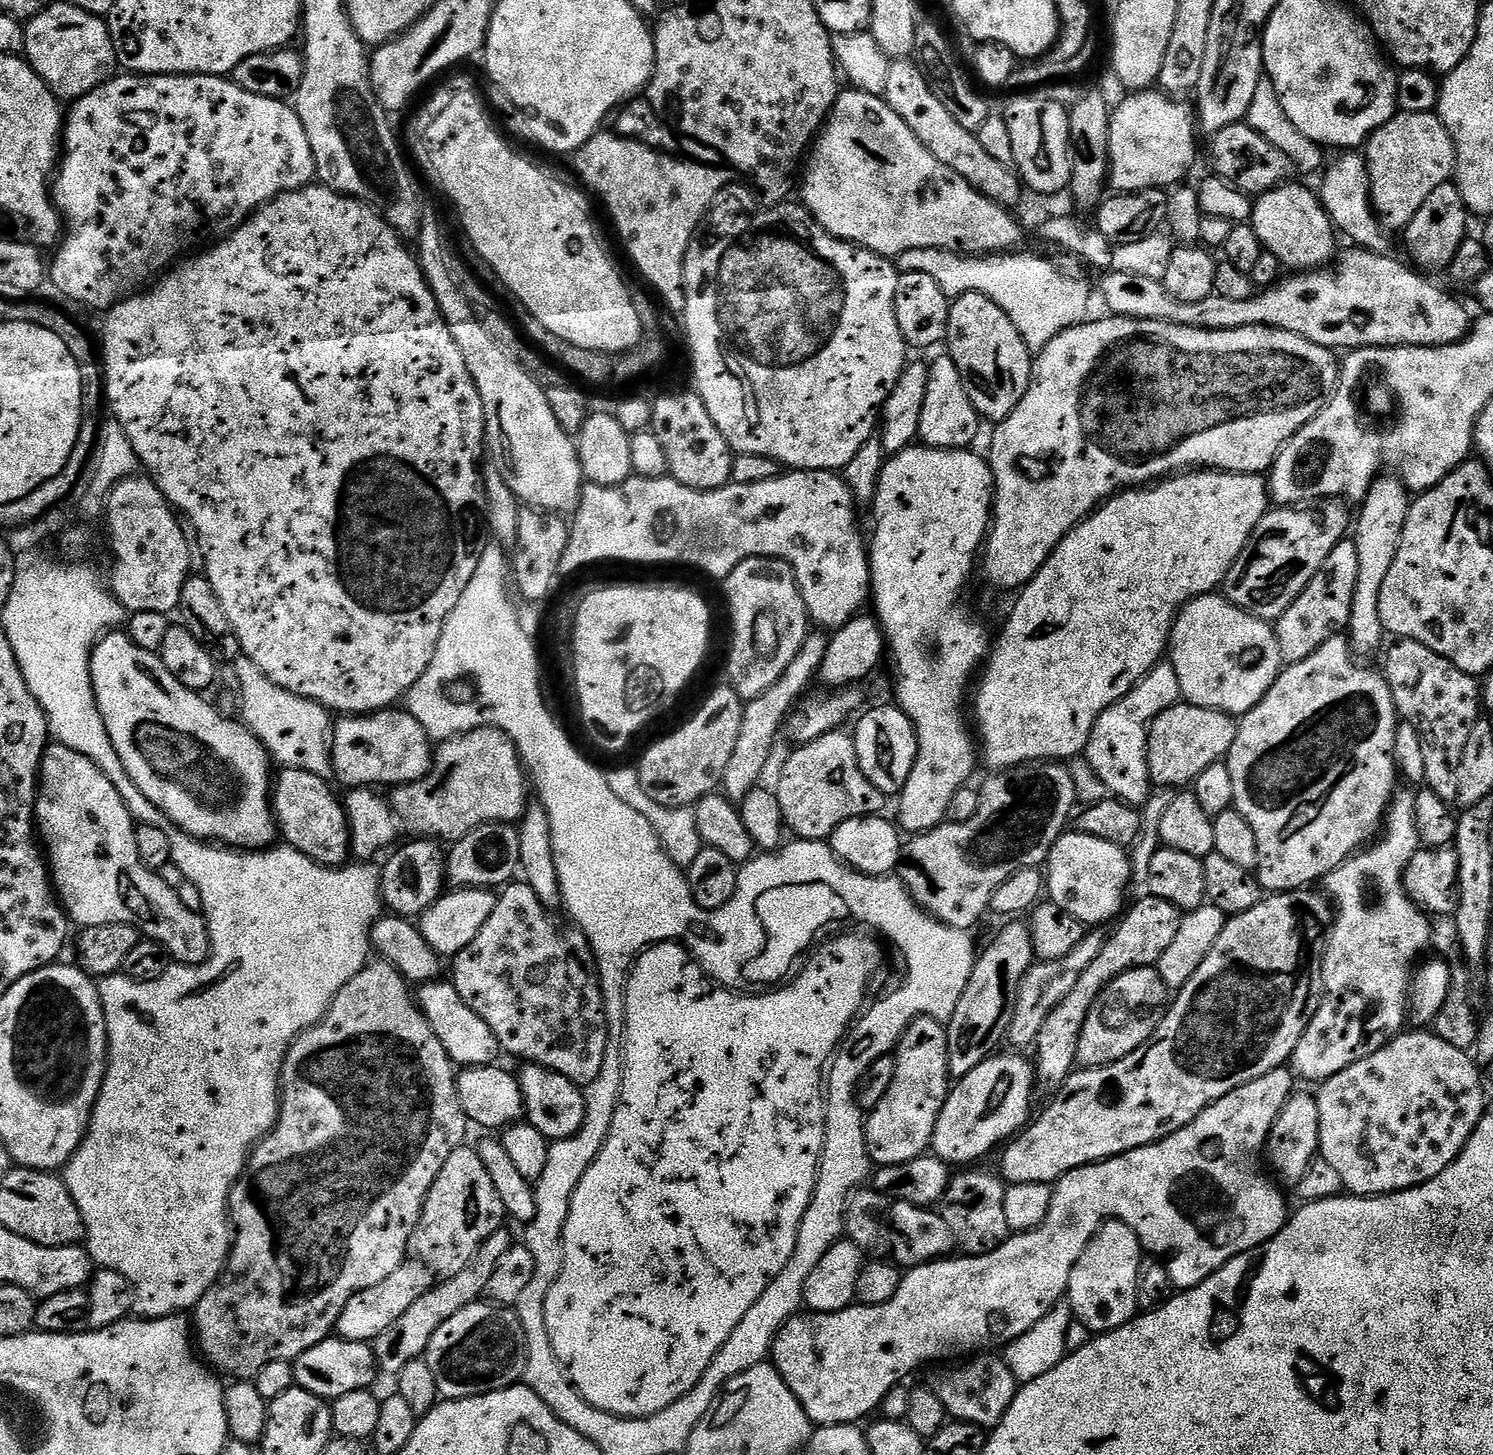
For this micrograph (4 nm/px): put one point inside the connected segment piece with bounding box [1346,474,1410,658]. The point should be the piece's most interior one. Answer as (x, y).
(1383, 510)

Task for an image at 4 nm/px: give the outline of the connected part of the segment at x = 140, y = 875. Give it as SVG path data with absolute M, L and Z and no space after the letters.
M52 742L44 750L44 761L40 764L38 795L36 797L35 827L46 853L54 891L71 923L80 924L81 929L107 924L129 924L145 937L154 938L166 950L170 950L173 961L182 964L204 964L212 953L212 936L208 932L208 921L201 913L186 910L179 891L171 888L160 877L159 871L147 868L138 854L136 841L137 821L126 806L122 794L80 752Z

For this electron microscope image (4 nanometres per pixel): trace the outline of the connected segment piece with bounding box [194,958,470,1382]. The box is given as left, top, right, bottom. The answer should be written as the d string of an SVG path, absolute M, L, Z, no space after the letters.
M373 959L354 978L350 978L342 990L338 990L323 1020L307 1028L288 1050L288 1057L284 1060L280 1115L276 1127L253 1148L244 1174L236 1181L228 1198L230 1224L234 1229L234 1243L228 1254L228 1264L220 1279L210 1286L210 1290L206 1290L194 1309L194 1332L198 1337L199 1351L203 1359L221 1373L229 1372L232 1378L248 1382L263 1368L270 1366L270 1362L294 1362L306 1354L310 1346L318 1346L318 1342L329 1339L336 1332L338 1318L354 1294L370 1286L378 1286L378 1282L386 1282L394 1270L405 1267L407 1260L404 1259L408 1252L410 1256L410 1245L420 1225L420 1215L424 1213L430 1190L442 1166L446 1166L446 1158L450 1158L450 1154L454 1154L454 1150L465 1143L464 1135L470 1129L468 1115L462 1110L456 1089L457 1065L446 1054L446 1046L442 1046L438 1034L420 1009L413 989L411 992L408 988L411 988L409 981L389 960Z

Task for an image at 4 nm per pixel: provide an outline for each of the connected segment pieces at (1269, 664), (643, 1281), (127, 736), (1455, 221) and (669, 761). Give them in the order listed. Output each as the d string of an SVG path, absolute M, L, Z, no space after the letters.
M1223 594L1199 596L1180 609L1179 614L1176 616L1176 621L1172 624L1172 634L1168 637L1168 652L1170 653L1170 663L1172 663L1174 670L1178 674L1178 686L1180 687L1181 697L1187 703L1193 704L1196 707L1226 712L1233 718L1243 717L1244 713L1254 710L1254 706L1258 706L1258 702L1262 702L1262 698L1266 698L1270 686L1274 686L1274 682L1280 677L1282 671L1280 647L1278 646L1275 627L1269 621L1259 620L1257 616L1252 616L1248 612L1242 611L1238 606L1234 606Z
M840 936L829 944L821 943L811 953L812 961L804 969L801 967L791 982L763 994L741 994L714 987L705 981L702 970L688 961L677 947L662 945L640 961L636 980L632 980L632 992L626 1001L624 1081L620 1087L620 1105L614 1114L615 1127L610 1130L608 1148L604 1149L600 1161L592 1172L586 1172L574 1190L564 1231L562 1270L554 1286L550 1286L550 1294L546 1294L546 1331L550 1334L550 1346L554 1346L554 1354L558 1354L572 1385L598 1410L612 1416L639 1418L653 1416L666 1410L666 1406L674 1406L678 1398L698 1386L718 1350L722 1350L730 1334L734 1334L734 1326L742 1322L742 1314L754 1306L766 1286L793 1256L802 1218L816 1189L820 1155L824 1153L828 1109L826 1069L849 1028L861 1015L869 999L868 983L880 968L881 941L868 936Z
M124 630L109 631L92 652L92 685L96 695L96 705L102 714L102 722L106 722L106 734L110 734L110 742L114 742L114 750L118 750L118 758L122 758L122 766L126 766L126 774L130 774L134 786L138 786L138 790L146 794L146 798L155 806L157 813L164 815L165 812L168 815L172 826L181 832L195 836L197 840L215 842L217 845L237 850L267 850L277 843L278 829L271 798L274 787L274 768L272 772L274 760L269 755L268 749L245 723L236 718L227 720L214 705L207 704L203 700L205 697L201 693L192 692L186 686L182 686L182 682L178 682L178 678L174 678L174 674L166 670L157 653L138 646L133 642L131 635Z
M1449 182L1438 186L1438 190L1434 190L1434 194L1426 198L1426 202L1422 202L1418 214L1410 218L1408 227L1403 229L1404 244L1408 247L1407 259L1421 273L1447 273L1454 262L1454 254L1458 254L1458 246L1462 246L1462 242L1469 239L1468 219L1470 219L1468 207L1460 191L1456 189L1455 183Z
M732 687L716 688L693 714L692 720L645 750L638 771L643 789L654 802L666 807L687 808L721 787L734 746L738 746L744 705L745 701Z

